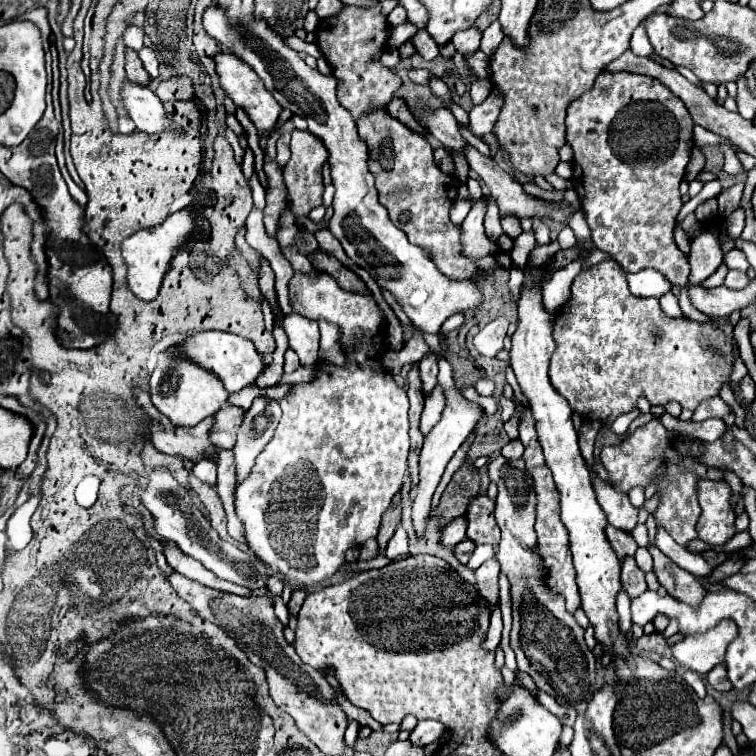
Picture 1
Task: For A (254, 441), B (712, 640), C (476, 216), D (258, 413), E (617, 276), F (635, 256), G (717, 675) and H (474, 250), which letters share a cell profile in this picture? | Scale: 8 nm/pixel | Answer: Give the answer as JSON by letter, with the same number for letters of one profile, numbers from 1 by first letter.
{"A":1,"B":2,"C":3,"D":1,"E":4,"F":5,"G":6,"H":3}

